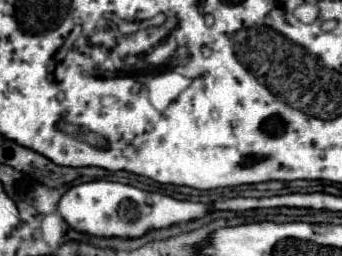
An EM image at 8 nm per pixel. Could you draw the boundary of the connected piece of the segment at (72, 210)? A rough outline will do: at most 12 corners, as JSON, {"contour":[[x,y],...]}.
{"contour":[[114,181],[58,201],[76,231],[140,237],[200,219],[210,205]]}

